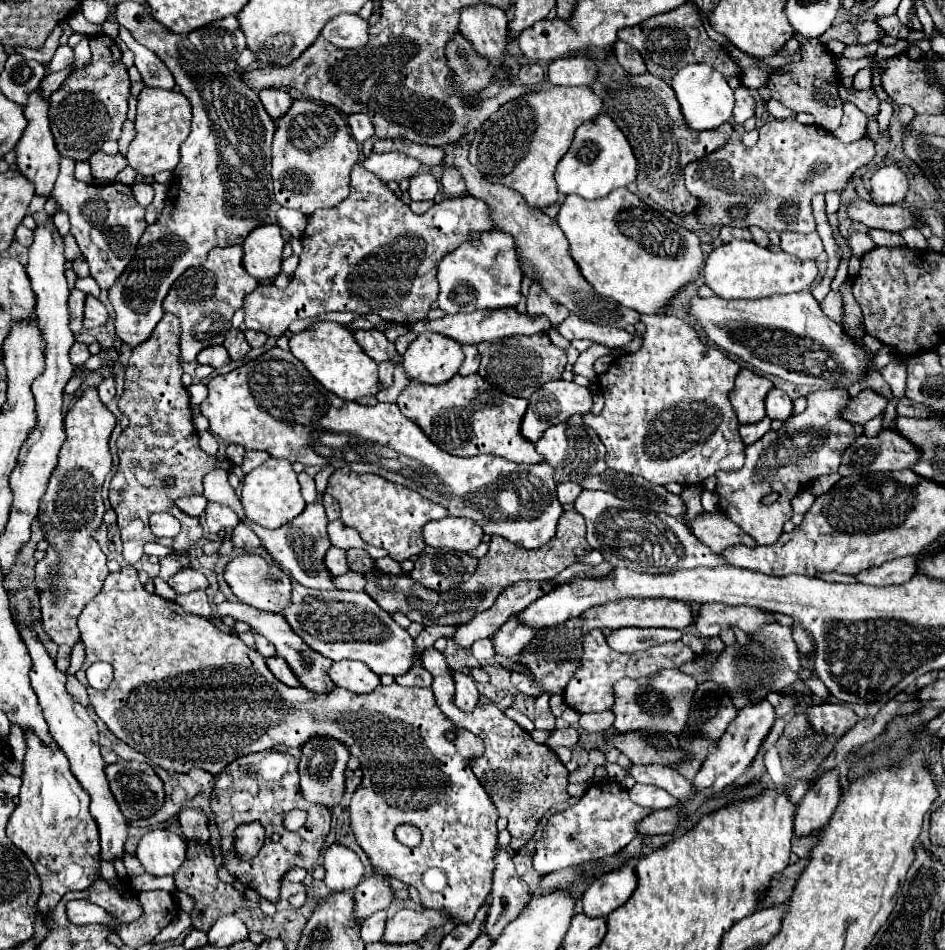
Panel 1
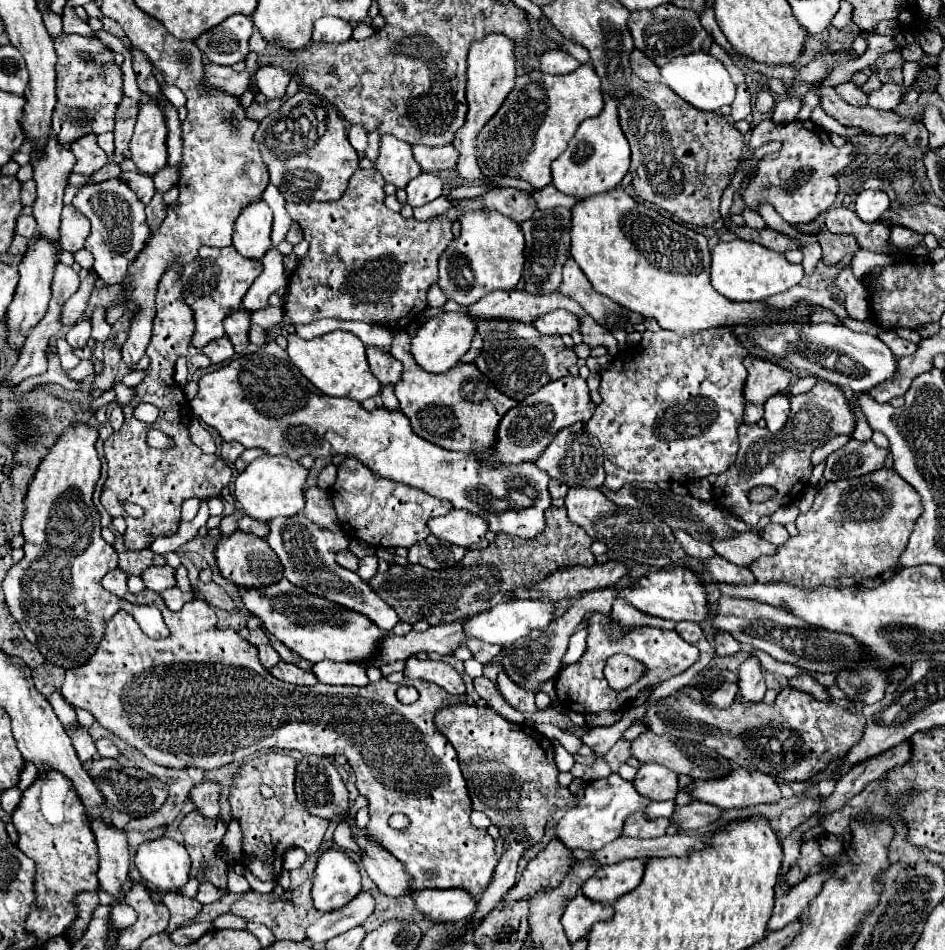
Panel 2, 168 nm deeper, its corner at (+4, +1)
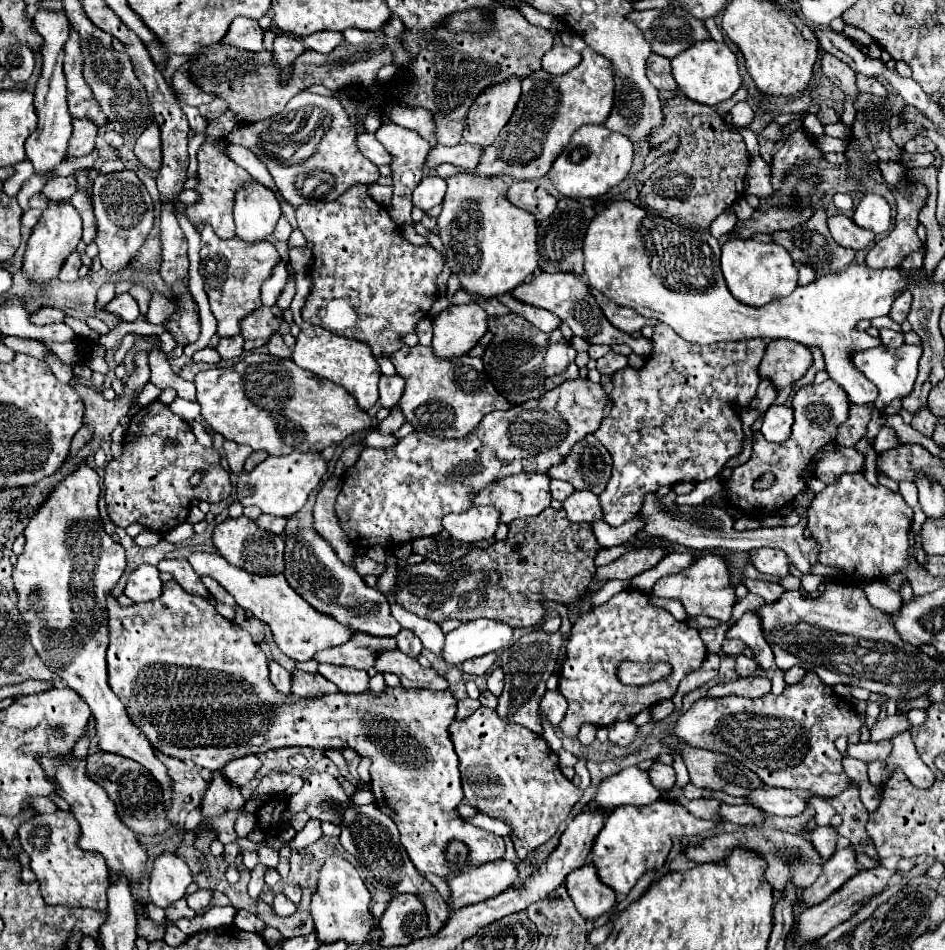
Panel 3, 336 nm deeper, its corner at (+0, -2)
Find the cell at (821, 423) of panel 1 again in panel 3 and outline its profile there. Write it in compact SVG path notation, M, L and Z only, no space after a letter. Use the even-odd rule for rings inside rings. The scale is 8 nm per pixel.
M827 379L819 385L809 383L809 385L801 387L793 395L793 399L795 399L795 425L793 425L791 437L785 443L769 443L769 441L765 441L765 437L761 433L753 433L751 459L747 463L735 467L731 477L727 479L729 503L749 515L763 517L763 515L769 515L769 513L785 507L785 503L791 503L793 497L805 489L805 483L801 481L799 473L807 467L809 459L813 457L813 451L831 443L837 435L837 427L841 423L845 423L845 419L849 415L849 397L845 395L843 387L839 387L833 379ZM763 473L773 473L775 483L765 491L757 491L753 487L753 483Z

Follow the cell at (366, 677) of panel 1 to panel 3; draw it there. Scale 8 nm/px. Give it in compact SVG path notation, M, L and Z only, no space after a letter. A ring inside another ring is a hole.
M319 665L319 673L331 683L335 683L341 693L347 693L347 695L363 693L369 687L367 671L337 667L337 665Z

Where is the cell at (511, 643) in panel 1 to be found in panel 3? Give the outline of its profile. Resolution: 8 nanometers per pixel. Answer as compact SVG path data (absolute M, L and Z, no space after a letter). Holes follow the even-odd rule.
M493 653L493 655L483 655L481 659L465 661L465 663L461 665L461 669L463 669L463 673L469 673L469 675L485 675L485 673L493 667L495 657L497 657L497 655Z

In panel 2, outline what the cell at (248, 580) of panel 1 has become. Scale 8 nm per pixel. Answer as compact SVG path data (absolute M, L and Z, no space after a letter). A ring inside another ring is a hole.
M235 532L229 538L221 538L217 542L217 550L215 550L215 558L217 558L217 566L219 572L223 574L223 578L227 578L233 586L241 586L241 588L261 588L261 586L271 586L277 584L279 580L285 578L281 562L277 560L275 552L265 544L263 538L257 536L249 536L245 532Z

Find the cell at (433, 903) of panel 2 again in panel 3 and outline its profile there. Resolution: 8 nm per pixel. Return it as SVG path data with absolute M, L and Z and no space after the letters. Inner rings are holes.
M507 859L489 861L469 871L463 871L449 881L453 909L491 899L493 895L499 895L501 891L509 889L517 881L517 877L517 863Z

